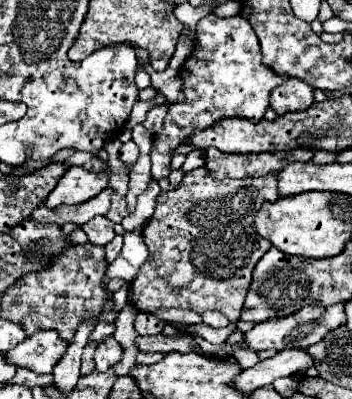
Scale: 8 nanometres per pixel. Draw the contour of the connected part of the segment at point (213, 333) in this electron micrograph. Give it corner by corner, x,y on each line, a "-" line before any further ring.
205,323
197,324
197,326
185,326
184,328
178,329
182,334
193,333
203,336
205,340
209,340
211,344
223,344
227,340
227,336
235,330
235,324
229,324
227,328
211,328

